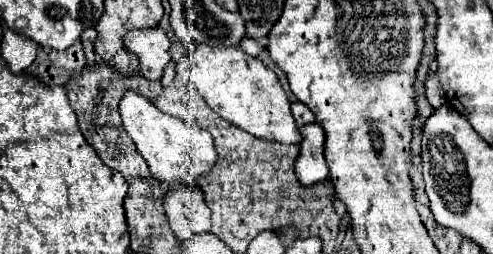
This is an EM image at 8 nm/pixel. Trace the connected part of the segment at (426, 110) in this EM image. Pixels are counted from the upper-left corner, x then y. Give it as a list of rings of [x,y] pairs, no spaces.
[[[418,94],[418,102],[416,102],[416,104],[418,104],[418,116],[420,116],[418,126],[422,126],[422,124],[424,124],[424,120],[432,114],[432,110],[434,110],[434,108],[430,106],[430,102],[426,100],[426,96],[424,96],[424,94]]]

